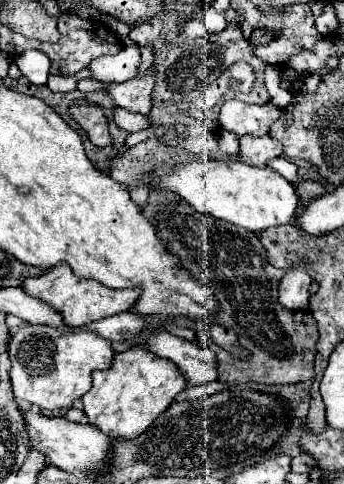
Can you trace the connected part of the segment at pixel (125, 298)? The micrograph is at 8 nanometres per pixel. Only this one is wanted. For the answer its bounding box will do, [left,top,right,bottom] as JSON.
[23,264,139,328]

